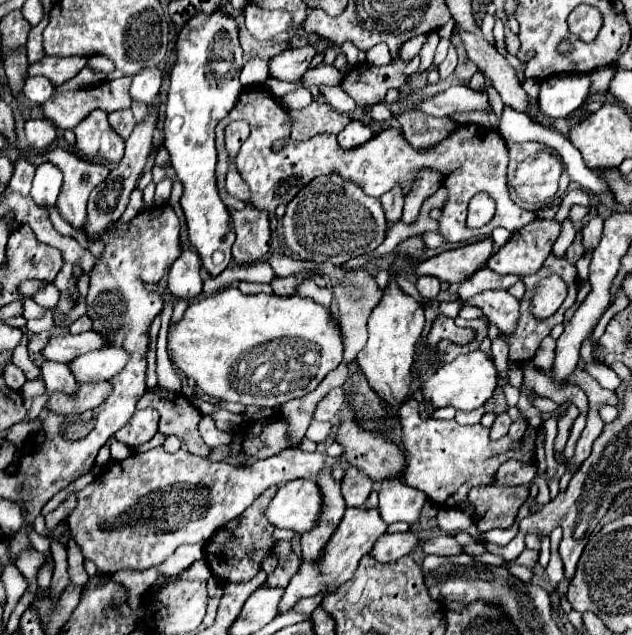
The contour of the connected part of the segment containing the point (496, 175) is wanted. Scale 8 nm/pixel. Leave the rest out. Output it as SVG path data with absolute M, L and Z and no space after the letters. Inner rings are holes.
M260 85L256 87L246 87L236 103L236 107L218 123L216 127L216 149L218 149L218 167L216 167L216 177L218 177L218 191L226 207L230 209L242 209L244 203L240 199L232 197L224 189L224 173L228 171L228 153L224 151L224 125L244 119L250 123L250 137L244 141L236 165L240 169L242 179L250 185L250 195L252 203L258 209L264 211L274 211L282 203L290 203L292 197L308 185L314 177L328 175L328 173L340 173L340 177L356 183L358 187L364 189L366 195L372 195L380 199L384 193L392 191L394 187L402 189L402 195L406 197L412 191L412 183L416 181L418 173L422 169L438 171L442 175L442 183L448 189L446 203L442 207L442 215L438 219L438 233L444 237L446 243L464 243L464 241L478 241L482 237L488 237L496 227L506 227L508 231L518 231L530 221L536 219L534 213L524 211L516 203L512 203L506 187L506 169L508 169L508 147L502 135L496 129L482 127L482 125L460 125L452 135L448 135L444 141L434 145L432 149L414 149L400 133L398 129L386 129L384 133L376 135L368 143L342 151L334 135L316 135L310 141L292 141L290 139L290 127L292 119L282 111L282 107L276 103L276 99ZM282 139L284 145L280 151L274 151L272 145L274 141ZM478 191L486 191L492 195L496 201L496 215L494 219L480 227L480 229L470 229L466 225L466 213L468 213L468 203L472 195Z

